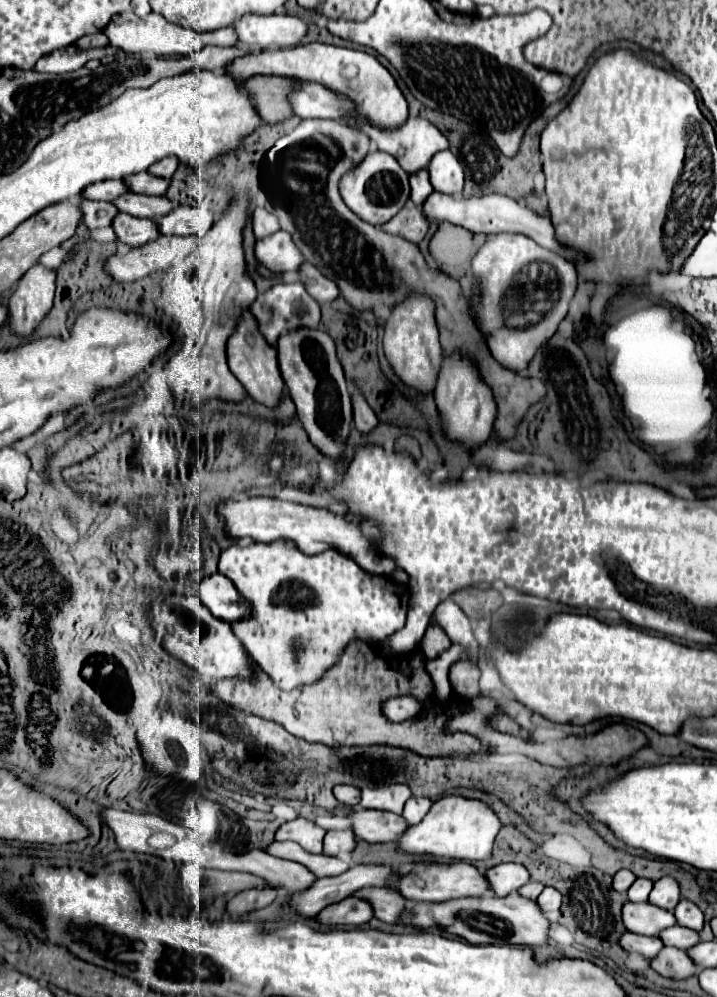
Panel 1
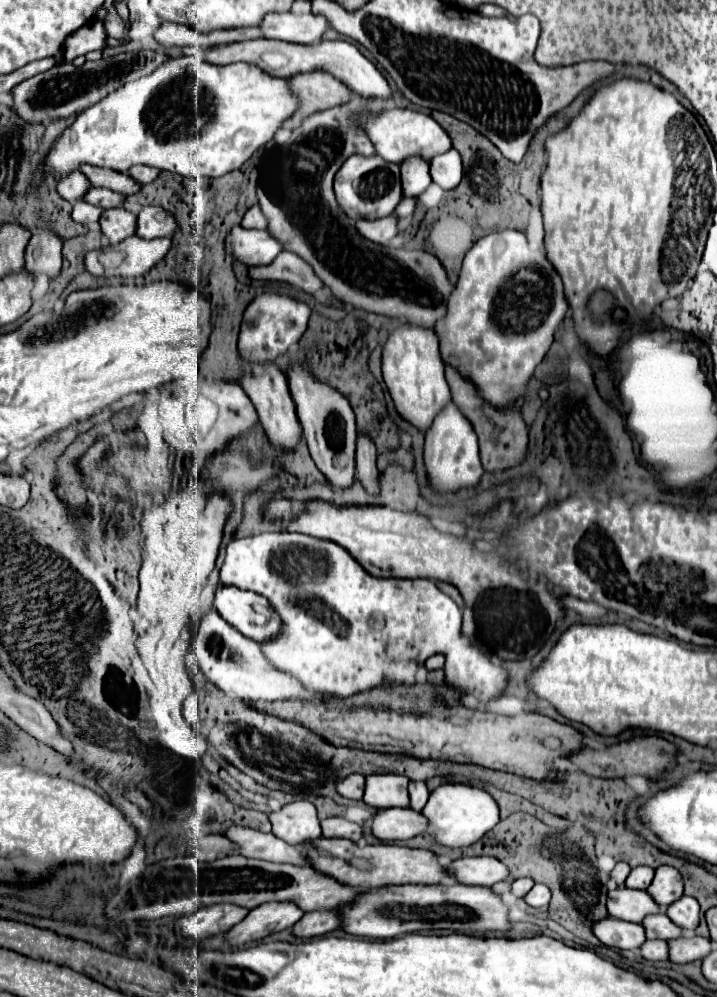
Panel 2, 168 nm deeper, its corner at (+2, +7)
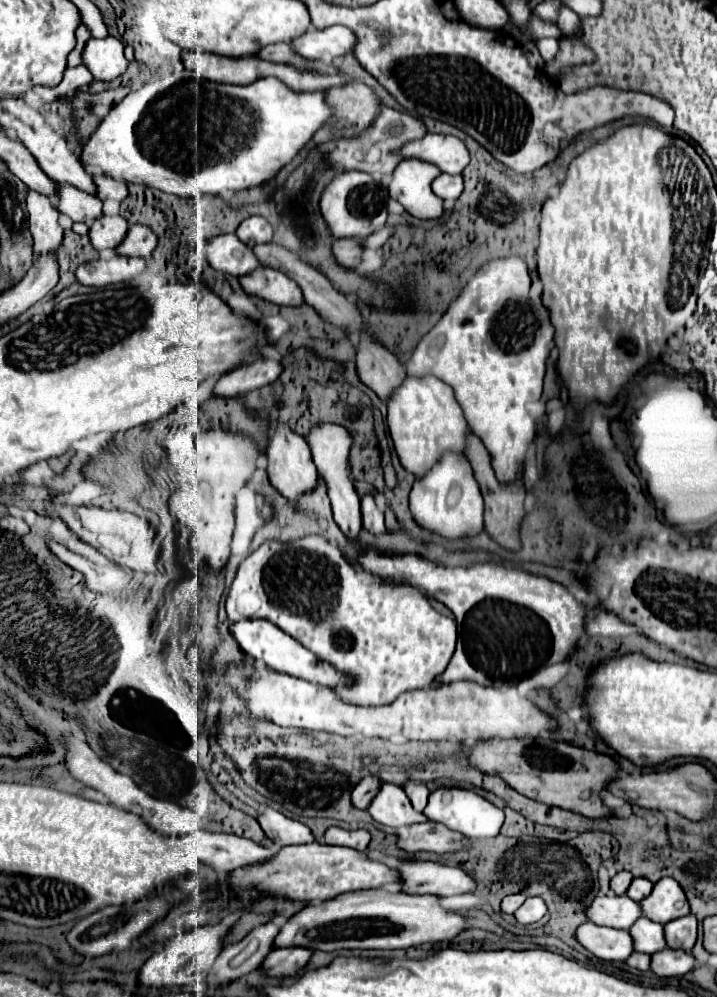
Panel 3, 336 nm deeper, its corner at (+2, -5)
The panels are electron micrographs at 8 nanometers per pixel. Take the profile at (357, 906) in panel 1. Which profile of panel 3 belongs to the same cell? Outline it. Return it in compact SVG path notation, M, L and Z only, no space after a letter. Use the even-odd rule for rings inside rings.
M290 946L290 948L276 948L264 960L264 970L272 976L290 976L296 974L306 962L310 960L312 950L304 946Z

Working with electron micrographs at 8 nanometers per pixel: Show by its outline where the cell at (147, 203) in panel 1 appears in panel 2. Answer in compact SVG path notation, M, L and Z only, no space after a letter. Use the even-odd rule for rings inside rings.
M90 188L88 190L88 196L84 196L84 202L94 204L94 206L98 206L102 210L108 210L108 208L122 206L124 196L122 194L116 194L112 190L106 190L106 188Z

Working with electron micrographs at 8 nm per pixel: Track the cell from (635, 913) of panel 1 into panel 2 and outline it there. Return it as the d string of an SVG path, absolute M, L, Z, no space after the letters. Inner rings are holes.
M626 886L608 892L606 908L612 918L626 922L640 922L644 916L660 912L658 904L646 890L630 890Z

